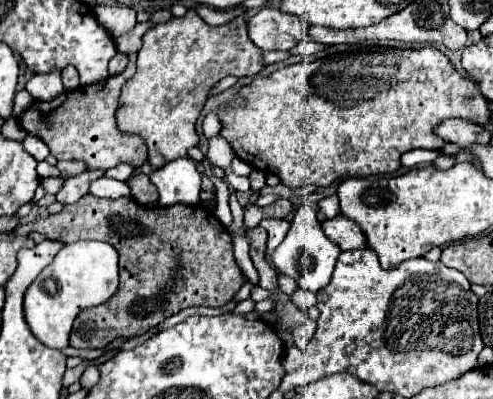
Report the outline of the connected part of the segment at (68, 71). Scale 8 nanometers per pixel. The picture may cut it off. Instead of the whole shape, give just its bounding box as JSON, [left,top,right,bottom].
[62,66,80,90]

